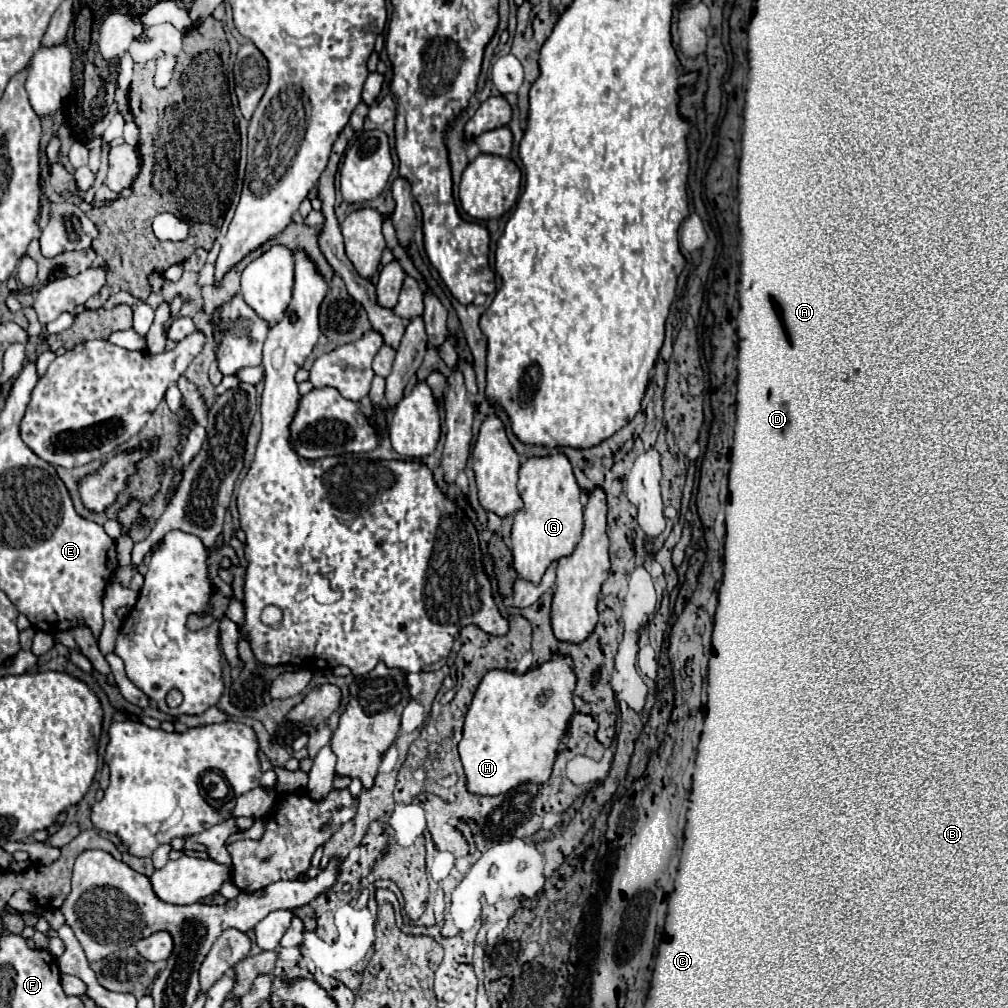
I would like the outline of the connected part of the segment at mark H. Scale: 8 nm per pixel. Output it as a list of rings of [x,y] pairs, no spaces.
[[[559,651],[523,675],[509,669],[491,669],[475,691],[459,743],[467,789],[479,795],[499,795],[521,781],[545,783],[573,713],[573,689],[573,661]]]

